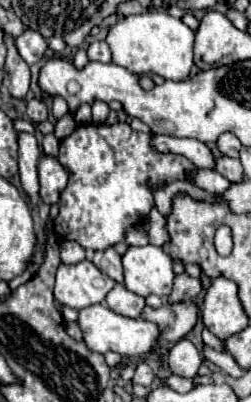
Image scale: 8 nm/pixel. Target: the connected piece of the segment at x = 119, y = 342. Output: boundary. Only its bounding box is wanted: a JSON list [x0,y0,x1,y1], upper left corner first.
[79,304,159,358]

